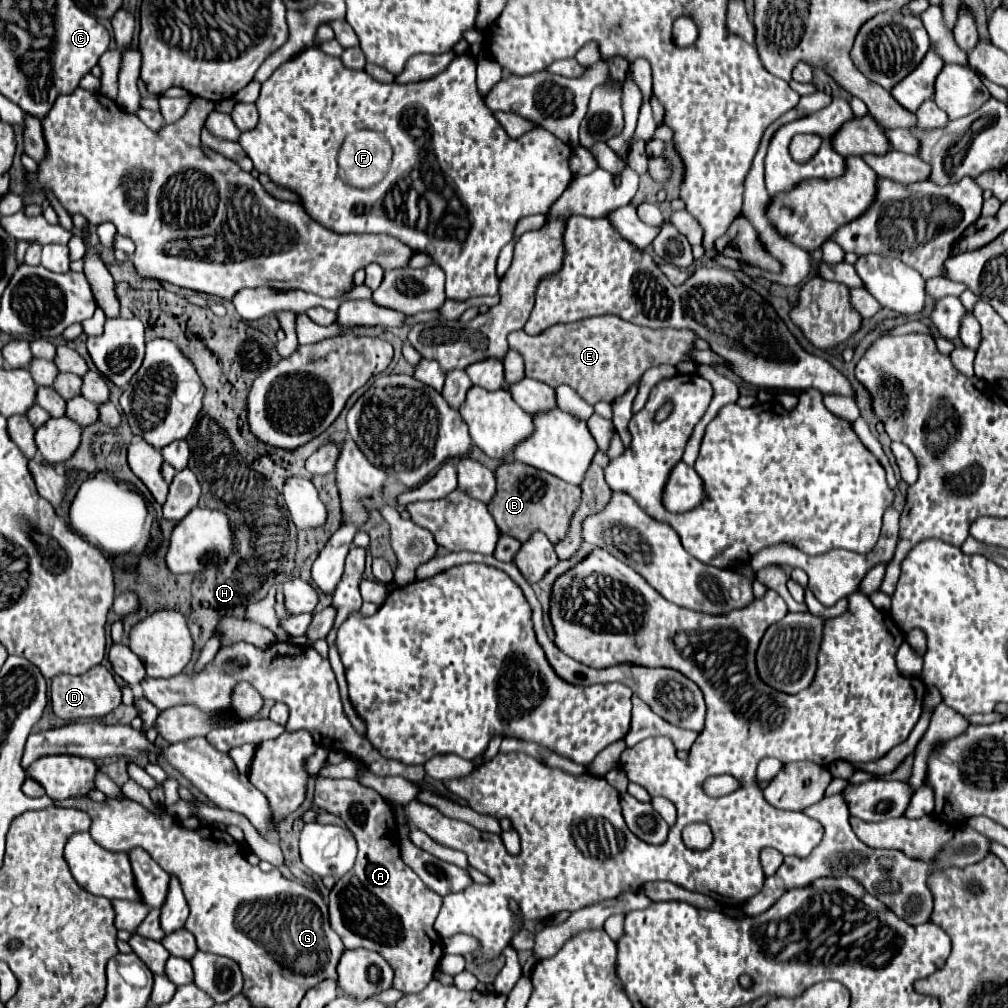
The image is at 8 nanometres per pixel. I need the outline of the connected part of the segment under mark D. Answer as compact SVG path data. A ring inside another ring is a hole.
M98 665L82 675L58 675L52 681L52 709L60 719L76 721L76 719L94 719L104 717L112 709L116 709L122 703L122 691L118 683L114 681L112 673Z

